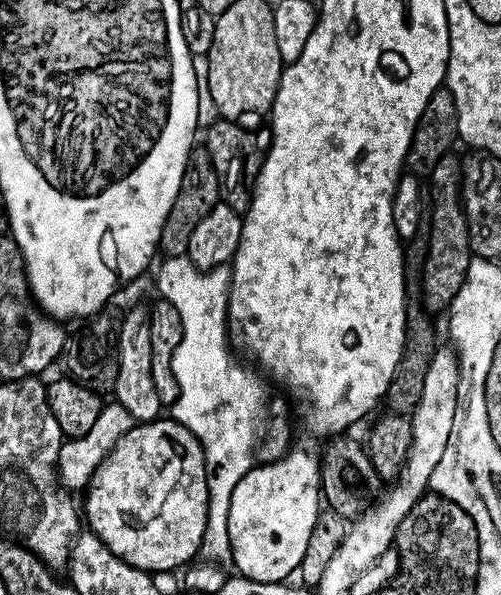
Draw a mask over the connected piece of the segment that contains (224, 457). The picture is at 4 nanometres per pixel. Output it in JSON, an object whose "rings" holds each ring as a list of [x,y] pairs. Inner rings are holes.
{"rings":[[[187,254],[172,255],[161,261],[163,263],[158,271],[157,294],[176,305],[182,326],[180,345],[176,345],[176,353],[172,357],[172,373],[176,377],[178,396],[174,403],[169,404],[168,415],[191,431],[202,446],[208,477],[208,525],[204,525],[201,554],[211,564],[226,569],[234,561],[228,537],[228,508],[232,505],[232,489],[236,489],[236,485],[240,485],[240,477],[247,475],[251,467],[255,466],[256,444],[264,423],[268,394],[266,395],[266,387],[262,384],[263,376],[253,366],[250,368],[238,363],[237,357],[230,352],[226,314],[230,300],[230,271],[226,267],[203,269],[192,262]]]}

